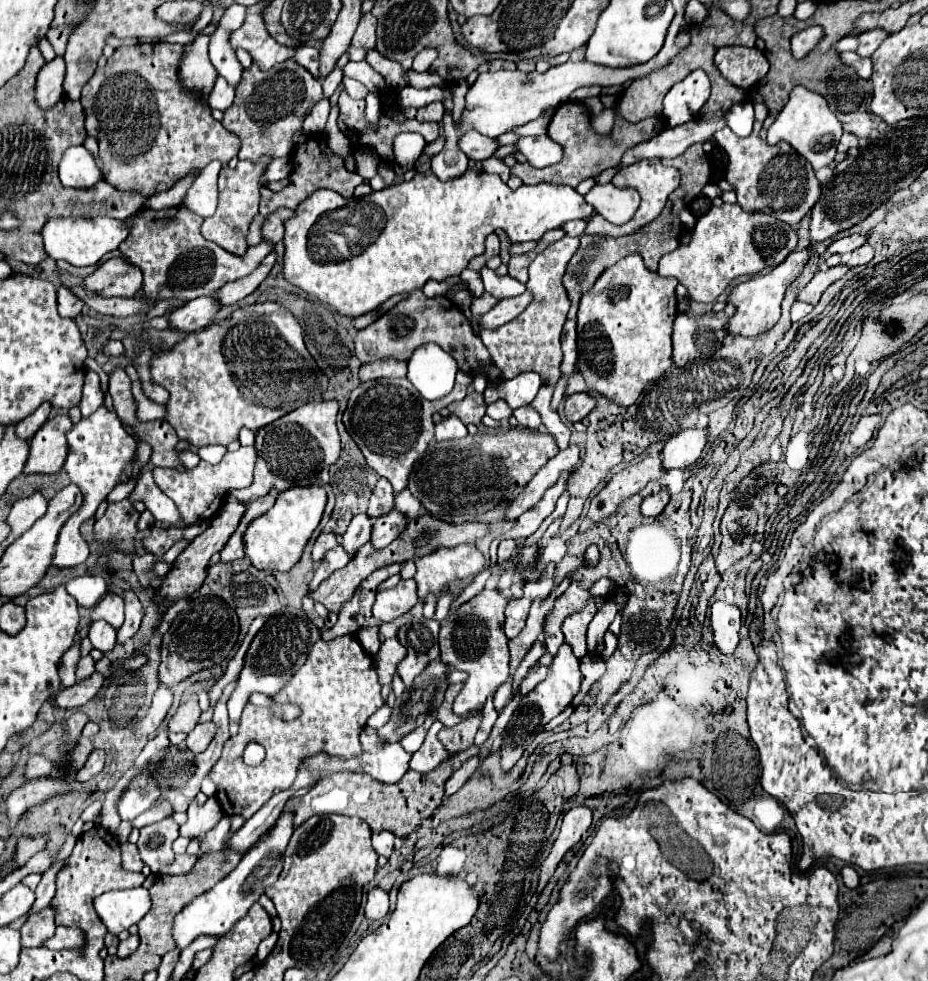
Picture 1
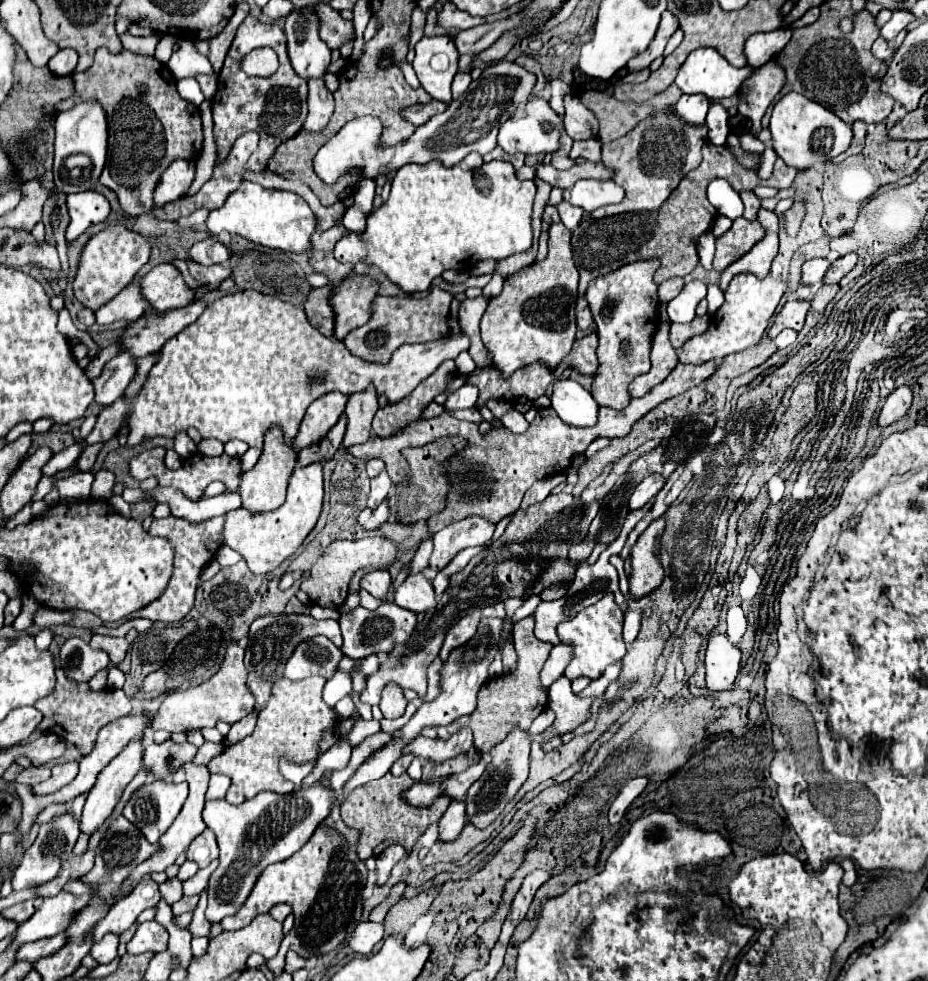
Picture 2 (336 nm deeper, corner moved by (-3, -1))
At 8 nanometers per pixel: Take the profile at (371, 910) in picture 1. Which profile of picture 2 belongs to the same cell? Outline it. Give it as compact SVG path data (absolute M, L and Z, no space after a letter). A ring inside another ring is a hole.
M360 922L354 932L346 938L346 946L356 952L356 954L370 954L374 950L374 946L382 940L384 936L384 928L382 924L374 924L374 922Z

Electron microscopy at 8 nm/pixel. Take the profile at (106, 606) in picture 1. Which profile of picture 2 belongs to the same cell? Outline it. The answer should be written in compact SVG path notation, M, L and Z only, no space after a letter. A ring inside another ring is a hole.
M130 630L126 638L110 638L110 636L98 636L96 634L96 636L92 636L90 646L96 650L104 650L114 664L120 664L134 638L136 638L136 630Z

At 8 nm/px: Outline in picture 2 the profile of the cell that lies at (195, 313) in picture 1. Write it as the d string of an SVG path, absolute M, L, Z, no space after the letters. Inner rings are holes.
M120 352L116 358L112 358L104 366L102 374L92 380L94 392L96 392L94 402L102 404L102 406L110 406L112 402L116 402L124 394L126 386L134 378L134 374L136 374L134 358L126 352Z

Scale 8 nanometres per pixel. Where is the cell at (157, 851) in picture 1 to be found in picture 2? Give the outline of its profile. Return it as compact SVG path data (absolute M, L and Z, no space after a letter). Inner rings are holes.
M152 780L138 788L126 802L122 814L138 826L144 836L156 844L158 838L172 826L188 796L188 784Z

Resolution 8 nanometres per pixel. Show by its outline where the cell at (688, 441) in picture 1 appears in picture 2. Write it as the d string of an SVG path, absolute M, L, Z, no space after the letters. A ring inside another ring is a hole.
M650 474L648 478L644 478L644 480L636 486L634 494L630 496L628 508L630 508L630 510L638 510L638 508L642 508L648 500L652 500L652 498L660 492L662 486L664 486L664 478L662 478L660 474Z

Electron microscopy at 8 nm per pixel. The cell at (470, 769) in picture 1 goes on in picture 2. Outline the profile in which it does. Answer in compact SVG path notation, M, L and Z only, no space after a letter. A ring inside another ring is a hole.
M452 802L446 810L446 814L442 816L442 820L438 822L438 840L442 840L442 842L454 840L462 832L464 824L466 824L464 802Z

